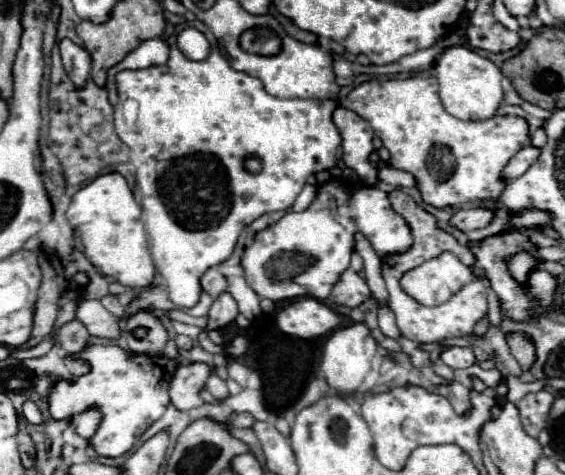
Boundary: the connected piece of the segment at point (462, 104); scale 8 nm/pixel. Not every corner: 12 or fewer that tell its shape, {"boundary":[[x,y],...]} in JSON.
{"boundary":[[469,47],[441,53],[443,107],[463,121],[493,117],[501,71]]}

